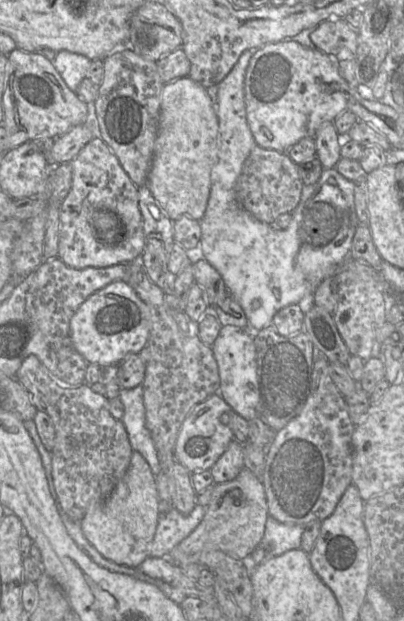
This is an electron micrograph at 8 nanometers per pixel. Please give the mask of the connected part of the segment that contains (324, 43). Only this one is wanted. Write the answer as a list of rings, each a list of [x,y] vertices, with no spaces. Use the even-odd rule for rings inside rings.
[[[344,18],[321,22],[310,31],[309,38],[325,54],[335,55],[339,60],[355,59],[358,32]]]

